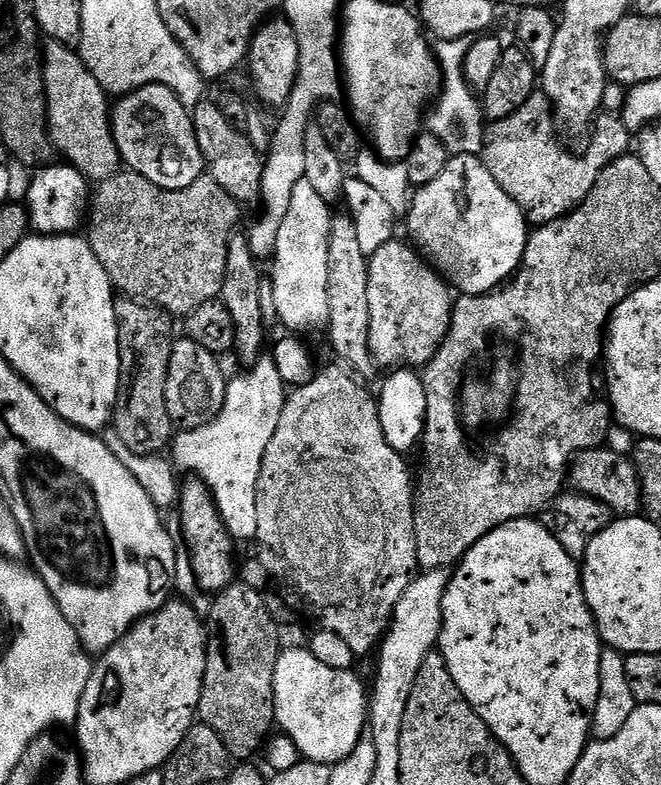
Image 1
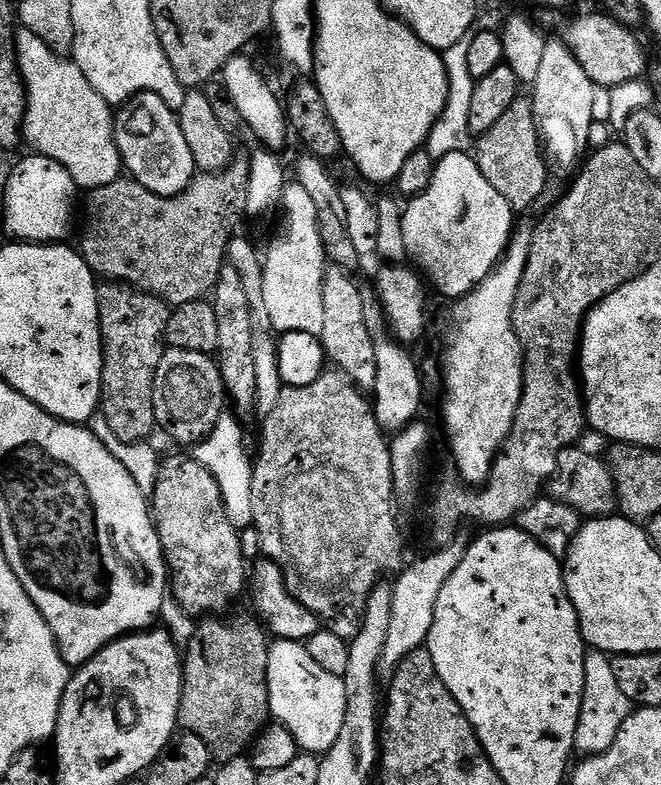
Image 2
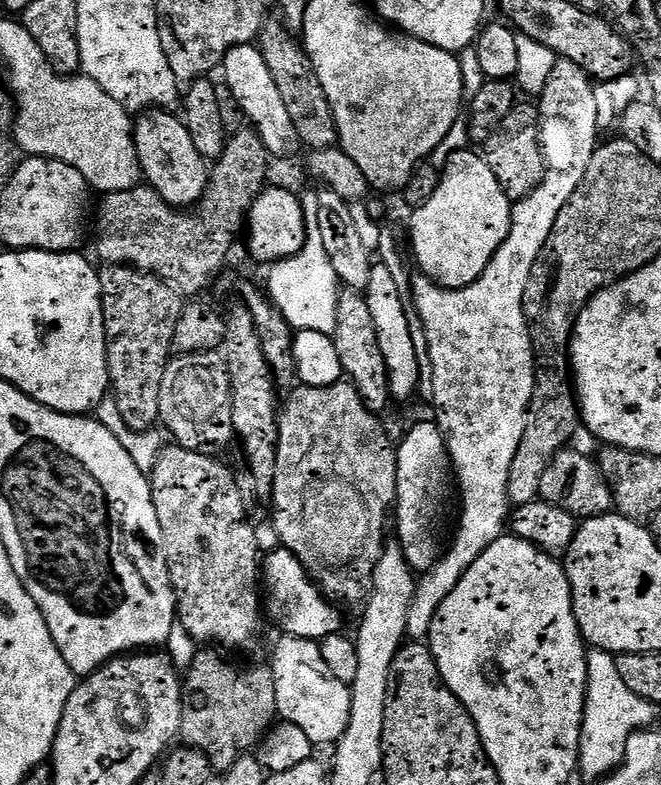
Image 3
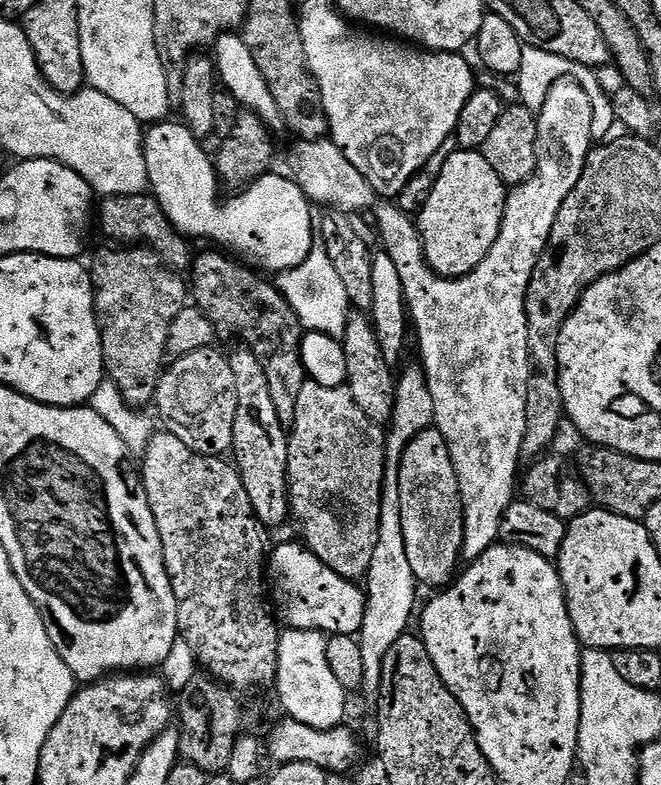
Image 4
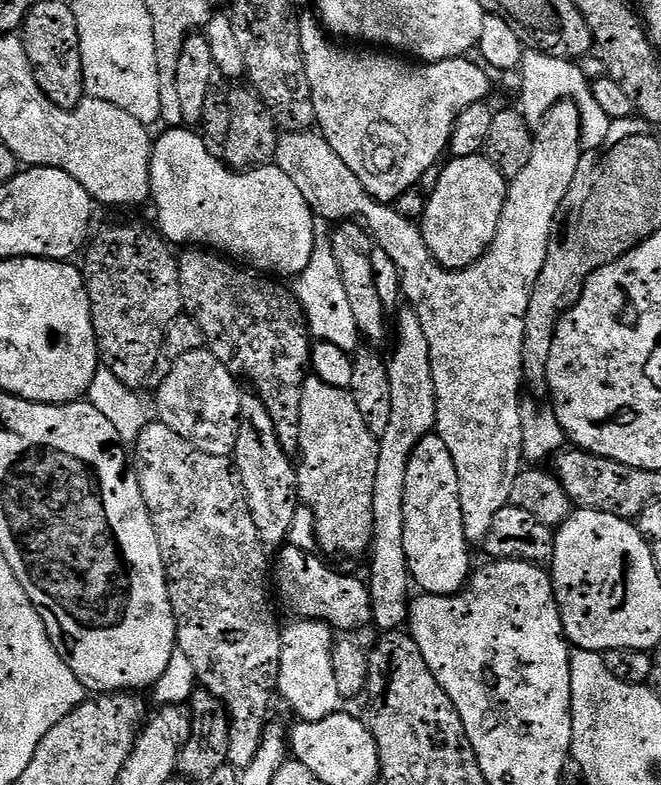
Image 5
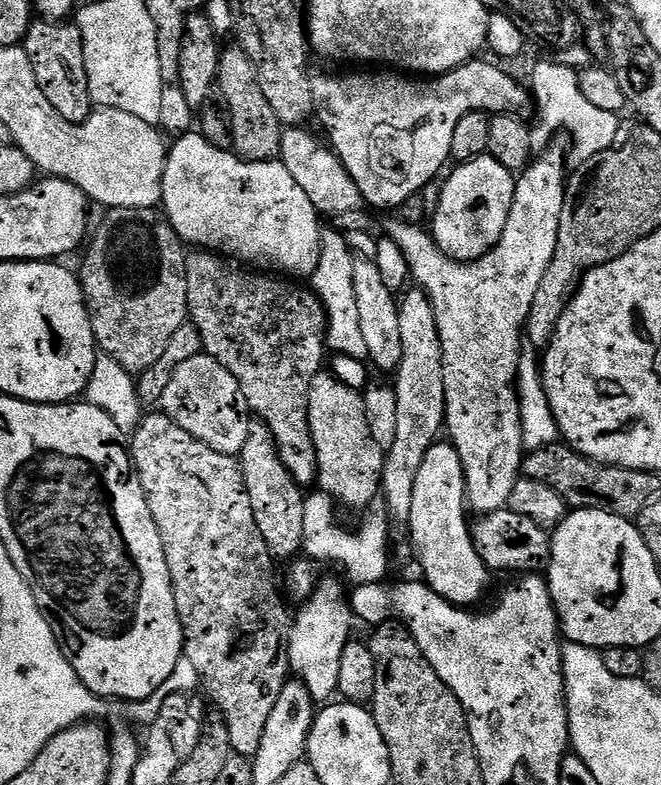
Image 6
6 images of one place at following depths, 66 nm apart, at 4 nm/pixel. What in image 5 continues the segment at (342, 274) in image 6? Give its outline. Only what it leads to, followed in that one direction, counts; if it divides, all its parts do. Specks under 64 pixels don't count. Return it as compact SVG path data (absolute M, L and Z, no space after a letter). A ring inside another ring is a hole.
M317 239L313 260L303 273L295 277L294 291L296 299L304 308L304 314L309 322L309 331L313 337L319 341L330 342L352 354L359 349L362 333L357 326L354 310L350 305L348 288L343 284L343 275L340 273L340 266L333 252L333 245L332 240ZM319 268L321 268L321 272L315 276L315 272Z

